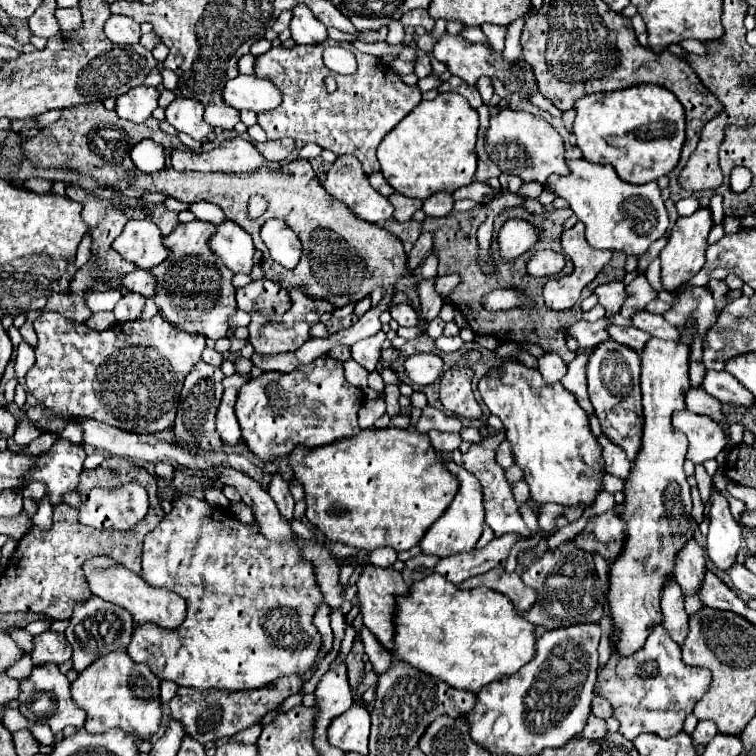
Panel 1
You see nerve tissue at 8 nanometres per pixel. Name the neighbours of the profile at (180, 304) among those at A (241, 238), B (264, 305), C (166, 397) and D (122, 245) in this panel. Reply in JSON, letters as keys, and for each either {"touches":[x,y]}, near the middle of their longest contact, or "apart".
{"A":{"touches":[217,254]},"B":{"touches":[235,299]},"C":{"touches":[181,328]},"D":{"touches":[165,258]}}

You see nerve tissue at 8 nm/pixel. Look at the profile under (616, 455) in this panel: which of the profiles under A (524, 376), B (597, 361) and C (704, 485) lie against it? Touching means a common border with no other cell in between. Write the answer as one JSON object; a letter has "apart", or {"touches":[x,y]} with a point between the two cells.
{"A":{"touches":[601,453]},"B":{"touches":[617,445]},"C":"apart"}

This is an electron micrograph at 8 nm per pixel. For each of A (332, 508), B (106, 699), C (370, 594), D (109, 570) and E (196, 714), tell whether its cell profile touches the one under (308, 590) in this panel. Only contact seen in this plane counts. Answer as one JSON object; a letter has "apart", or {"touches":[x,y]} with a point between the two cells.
{"A":"apart","B":{"touches":[143,663]},"C":"apart","D":{"touches":[170,590]},"E":{"touches":[239,690]}}

